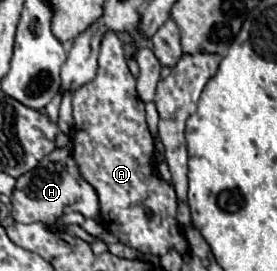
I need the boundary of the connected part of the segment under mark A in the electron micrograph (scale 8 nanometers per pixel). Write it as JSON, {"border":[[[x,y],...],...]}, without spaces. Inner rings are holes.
{"border":[[[107,31],[101,39],[95,79],[73,93],[73,117],[73,155],[83,177],[99,195],[101,225],[121,243],[141,253],[165,255],[169,249],[185,253],[189,243],[175,221],[177,195],[169,183],[155,177],[153,139],[145,123],[145,105],[137,97],[135,77],[127,69],[123,43],[115,31]]]}

